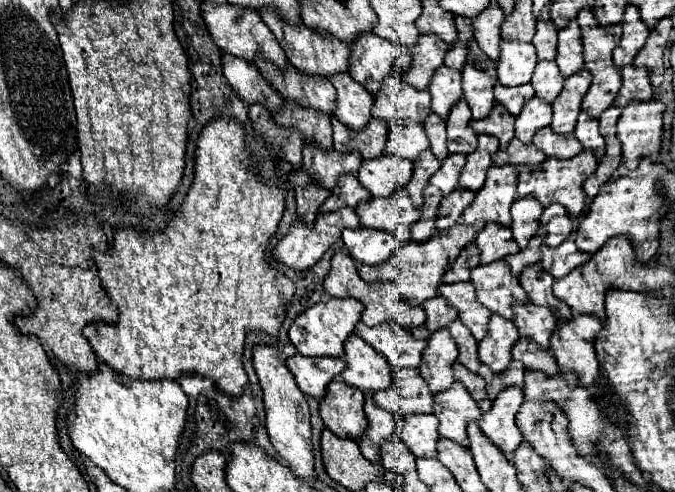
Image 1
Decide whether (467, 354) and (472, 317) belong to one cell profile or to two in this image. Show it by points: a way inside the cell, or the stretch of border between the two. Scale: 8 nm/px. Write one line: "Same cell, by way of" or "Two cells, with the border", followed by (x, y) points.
Two cells, with the border (458, 318), (462, 321), (462, 324), (466, 325), (466, 328), (469, 328), (469, 331), (473, 334), (473, 337), (475, 337), (475, 339), (478, 342)

